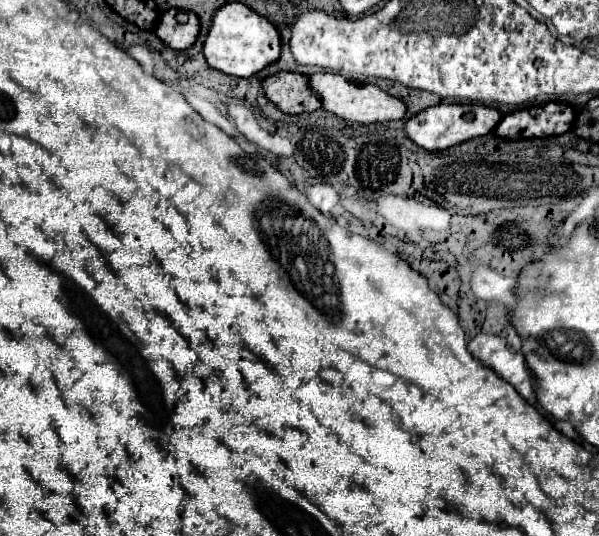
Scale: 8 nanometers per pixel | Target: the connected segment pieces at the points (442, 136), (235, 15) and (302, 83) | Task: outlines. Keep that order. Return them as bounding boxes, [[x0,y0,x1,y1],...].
[[404,104,502,152],[204,2,280,78],[262,70,320,114]]

